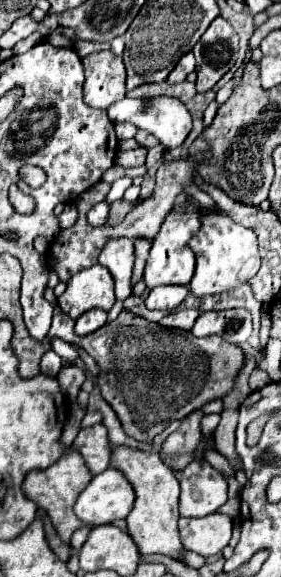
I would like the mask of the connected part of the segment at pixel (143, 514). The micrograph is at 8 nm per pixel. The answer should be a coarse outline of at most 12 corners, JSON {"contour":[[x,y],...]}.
{"contour":[[111,447],[135,491],[141,553],[181,559],[179,481],[153,451]]}

